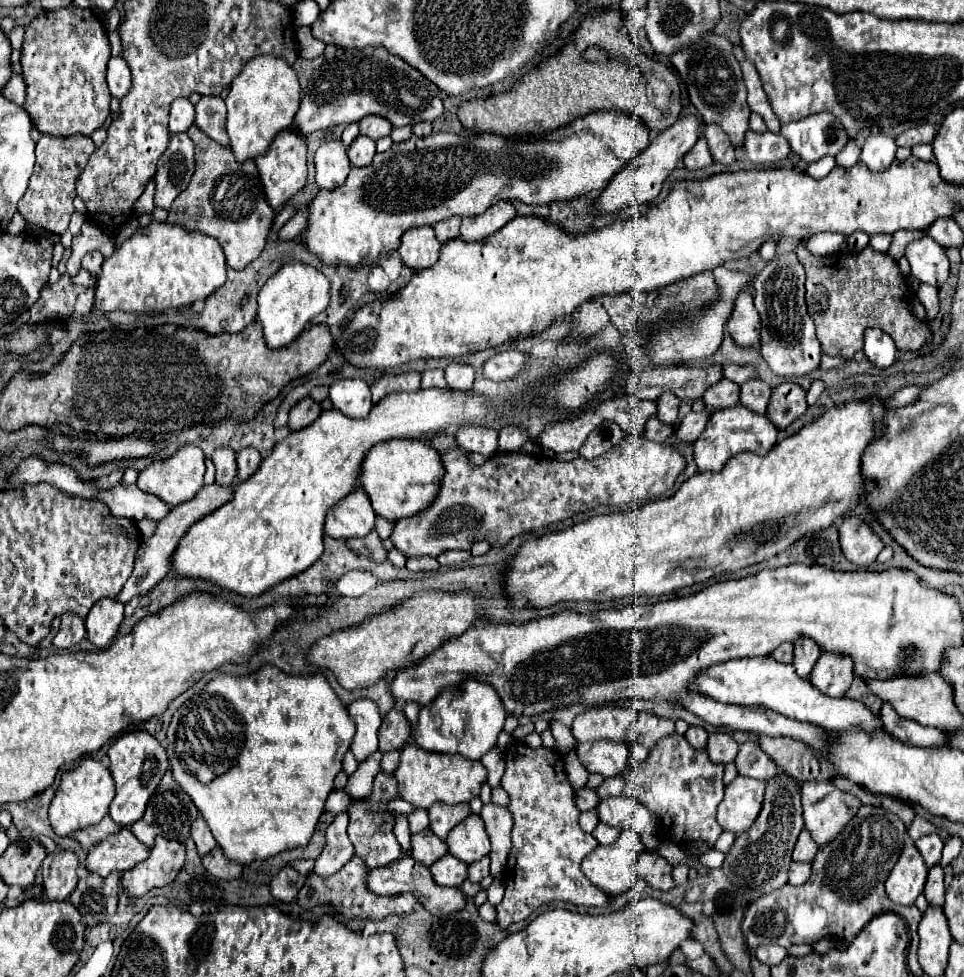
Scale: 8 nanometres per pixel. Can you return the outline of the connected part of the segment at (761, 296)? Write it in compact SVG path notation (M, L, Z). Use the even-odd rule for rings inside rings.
M784 253L768 261L754 279L754 305L762 321L760 353L780 377L802 377L820 367L822 349L814 335L814 323L804 303L804 267L796 253Z

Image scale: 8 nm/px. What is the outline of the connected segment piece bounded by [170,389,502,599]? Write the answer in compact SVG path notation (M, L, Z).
M456 389L392 393L364 419L344 417L336 409L322 411L312 425L278 443L258 471L236 485L232 501L188 529L172 555L170 573L174 579L208 581L246 599L258 597L320 559L326 515L356 489L364 457L374 445L402 437L430 441L458 427L492 427L496 419L502 421L502 415L496 417L484 395Z

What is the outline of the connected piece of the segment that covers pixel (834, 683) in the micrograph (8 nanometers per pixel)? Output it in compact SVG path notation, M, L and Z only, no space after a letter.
M824 651L816 661L810 681L822 693L830 697L844 697L854 677L854 661L846 655L836 655Z

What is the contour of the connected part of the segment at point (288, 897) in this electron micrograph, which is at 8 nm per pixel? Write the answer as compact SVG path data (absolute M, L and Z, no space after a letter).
M284 867L272 881L270 881L270 891L272 895L282 901L282 903L290 903L296 899L298 891L304 885L304 877L292 869L292 867Z

